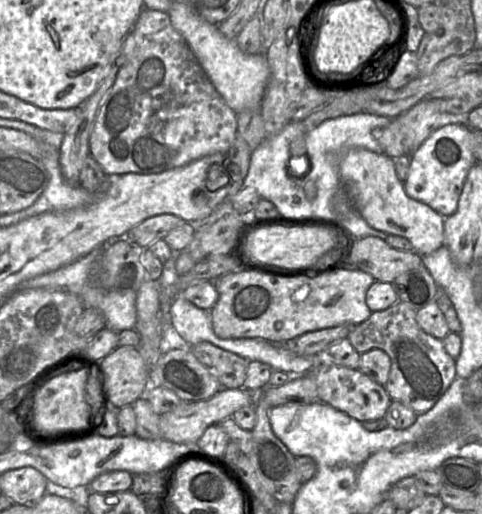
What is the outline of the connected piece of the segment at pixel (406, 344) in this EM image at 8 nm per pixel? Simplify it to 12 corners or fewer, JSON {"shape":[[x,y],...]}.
{"shape":[[398,301],[352,327],[359,354],[386,352],[385,389],[416,414],[457,374],[442,340]]}

